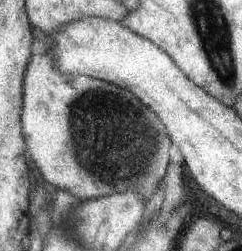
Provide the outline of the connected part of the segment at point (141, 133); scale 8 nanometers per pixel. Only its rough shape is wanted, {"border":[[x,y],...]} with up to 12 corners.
{"border":[[38,47],[22,126],[43,180],[149,200],[172,135],[131,90]]}

